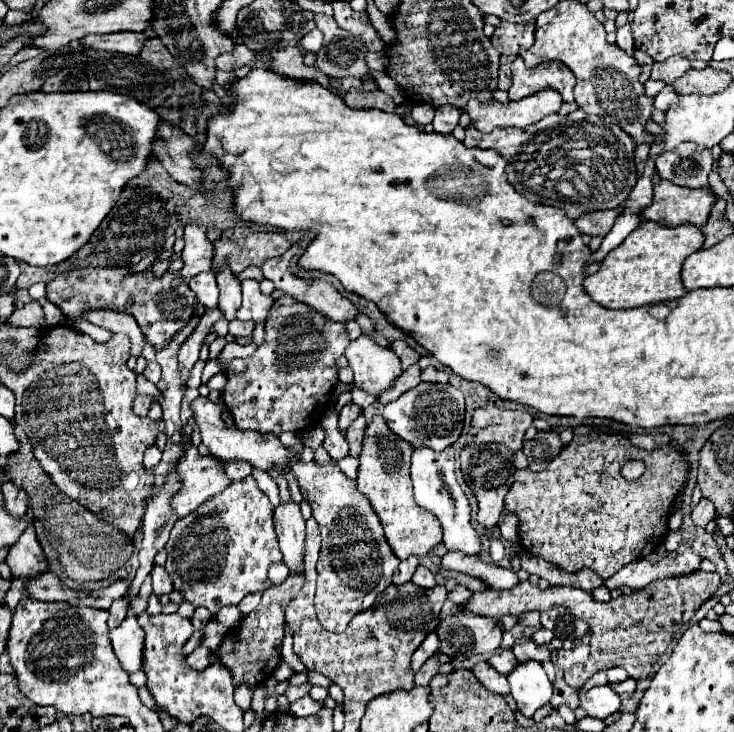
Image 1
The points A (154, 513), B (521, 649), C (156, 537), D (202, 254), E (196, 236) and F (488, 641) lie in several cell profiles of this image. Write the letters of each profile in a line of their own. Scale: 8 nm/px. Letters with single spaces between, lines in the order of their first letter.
A C
B
D E
F

